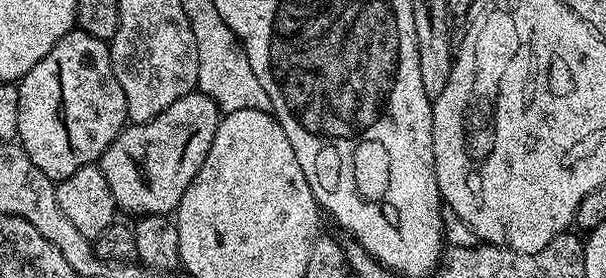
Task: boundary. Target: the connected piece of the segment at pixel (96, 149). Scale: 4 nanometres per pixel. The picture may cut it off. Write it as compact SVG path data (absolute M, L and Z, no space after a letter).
M74 30L17 84L19 143L25 153L54 182L65 180L84 164L96 165L113 139L126 127L125 95L115 78L108 43Z

